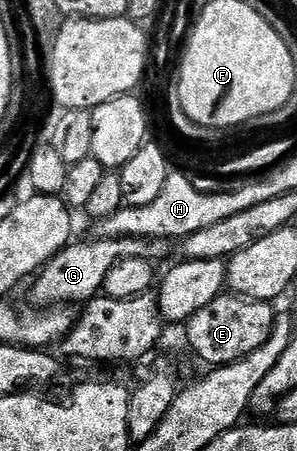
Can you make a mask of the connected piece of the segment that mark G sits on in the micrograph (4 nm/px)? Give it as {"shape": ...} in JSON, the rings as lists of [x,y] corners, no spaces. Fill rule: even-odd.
{"shape":[[[97,236],[94,239],[94,242],[74,241],[41,267],[31,282],[34,307],[84,304],[90,298],[96,298],[102,293],[107,280],[107,272],[111,272],[111,268],[115,268],[115,264],[119,264],[125,258],[158,260],[157,258],[163,257],[168,252],[170,246],[170,243],[164,238],[150,240],[147,238],[102,238]]]}

